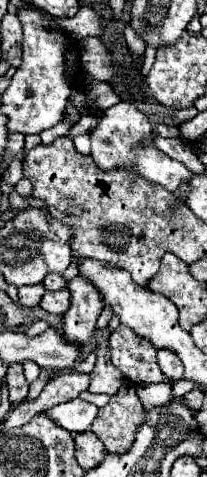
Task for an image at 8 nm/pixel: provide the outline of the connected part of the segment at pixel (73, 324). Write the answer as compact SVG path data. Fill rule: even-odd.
M76 275L68 283L70 309L64 313L64 337L72 343L88 343L96 329L96 319L104 307L100 291L88 281Z

